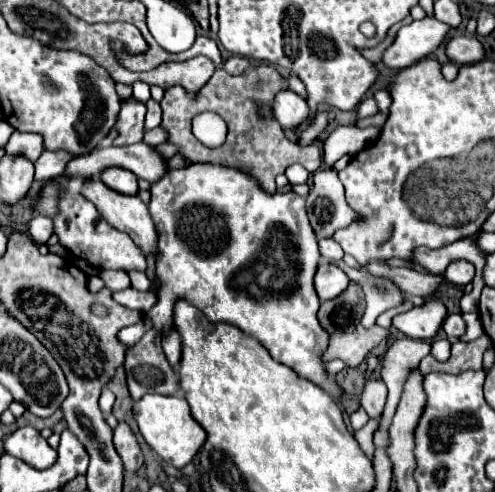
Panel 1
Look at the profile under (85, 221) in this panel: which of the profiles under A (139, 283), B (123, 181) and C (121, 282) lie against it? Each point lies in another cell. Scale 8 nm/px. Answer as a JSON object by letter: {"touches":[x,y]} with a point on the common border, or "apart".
{"A":{"touches":[137,270]},"B":"apart","C":{"touches":[113,270]}}

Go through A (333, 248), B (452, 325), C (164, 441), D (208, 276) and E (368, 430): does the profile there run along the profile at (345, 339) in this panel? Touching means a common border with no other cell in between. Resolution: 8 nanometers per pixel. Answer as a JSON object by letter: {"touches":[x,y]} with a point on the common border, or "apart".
{"A":"apart","B":"apart","C":"apart","D":{"touches":[324,331]},"E":"apart"}

